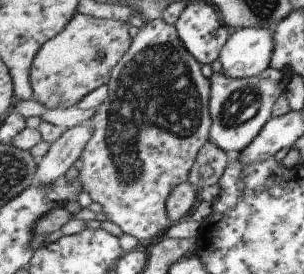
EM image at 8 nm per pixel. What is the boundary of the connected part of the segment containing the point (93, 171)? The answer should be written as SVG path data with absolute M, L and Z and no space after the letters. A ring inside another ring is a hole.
M158 18L156 20L150 21L148 24L146 24L146 26L144 26L144 28L140 29L138 36L133 39L133 46L130 48L130 50L128 50L128 52L126 52L126 57L122 58L122 61L114 68L113 75L109 83L109 88L110 90L108 99L104 102L104 104L102 104L102 106L100 106L98 114L92 118L94 132L92 132L92 136L90 136L90 142L86 144L86 148L84 148L82 156L80 156L80 160L82 161L83 165L82 168L80 168L77 178L80 180L80 182L82 182L82 188L84 188L84 191L88 193L92 202L102 206L101 212L103 212L106 216L106 220L116 224L122 229L124 234L130 234L130 236L133 236L136 238L136 240L142 240L142 242L144 242L144 240L152 240L152 238L156 238L158 234L161 232L166 232L166 230L170 228L170 218L168 217L169 212L167 211L166 202L169 201L170 194L173 194L174 188L176 188L176 186L181 186L184 182L189 183L190 172L194 167L194 162L197 162L198 154L201 153L201 151L205 148L205 145L209 142L209 133L211 127L213 126L213 119L210 111L210 100L213 93L213 83L206 76L204 76L204 74L202 74L202 64L184 47L184 44L178 35L178 28L174 24L169 24L166 22L164 18Z

